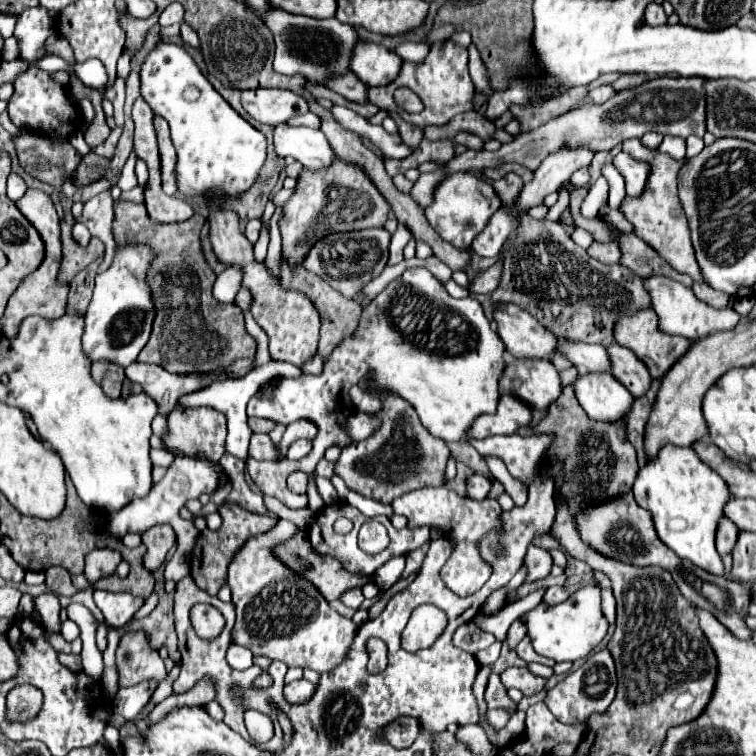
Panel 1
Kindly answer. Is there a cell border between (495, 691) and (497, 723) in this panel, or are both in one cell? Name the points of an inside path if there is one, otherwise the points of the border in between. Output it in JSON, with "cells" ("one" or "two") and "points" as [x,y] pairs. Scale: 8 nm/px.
{"cells":"two","points":[[488,709],[501,708],[507,710],[510,713],[510,716]]}

